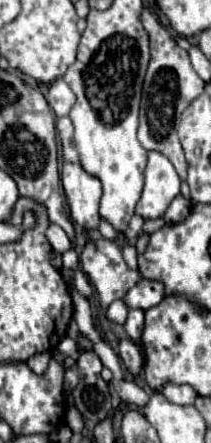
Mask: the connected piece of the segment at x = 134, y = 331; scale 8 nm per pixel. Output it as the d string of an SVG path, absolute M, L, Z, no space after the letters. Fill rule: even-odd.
M130 309L128 311L128 319L124 323L124 329L126 329L128 337L138 343L140 341L140 335L142 335L142 327L144 327L144 311Z

